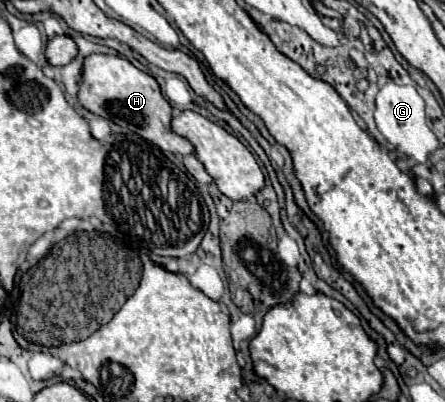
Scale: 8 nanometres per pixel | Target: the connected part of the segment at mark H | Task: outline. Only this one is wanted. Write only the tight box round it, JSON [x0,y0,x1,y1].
[77,53,195,155]

